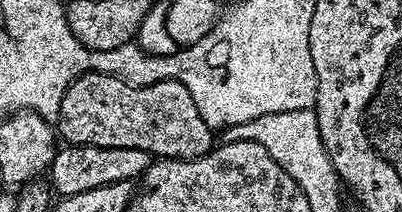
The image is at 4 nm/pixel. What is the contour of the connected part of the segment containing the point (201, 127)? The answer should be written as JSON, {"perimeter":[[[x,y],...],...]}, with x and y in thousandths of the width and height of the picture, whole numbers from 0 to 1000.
{"perimeter":[[[211,344],[179,382],[147,491],[142,627],[167,684],[331,693],[405,750],[507,741],[530,698],[530,613],[500,561],[480,448],[445,382],[393,382],[378,401],[323,401],[274,344]]]}

